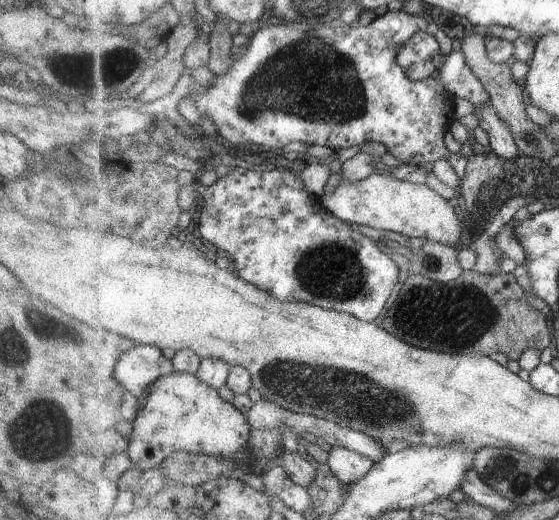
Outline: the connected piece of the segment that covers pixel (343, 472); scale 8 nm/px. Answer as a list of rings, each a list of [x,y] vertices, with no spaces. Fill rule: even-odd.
[[[333,446],[329,453],[330,459],[327,465],[343,484],[351,484],[366,477],[374,465],[369,457],[346,448]]]

